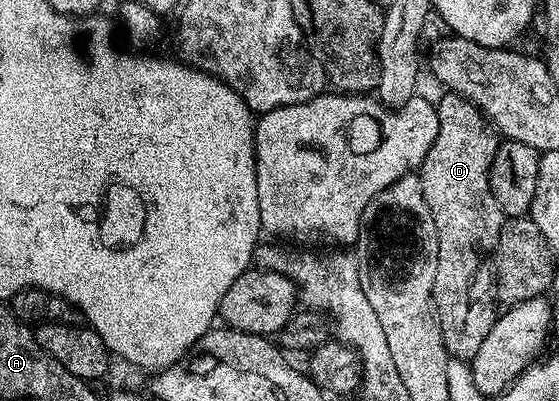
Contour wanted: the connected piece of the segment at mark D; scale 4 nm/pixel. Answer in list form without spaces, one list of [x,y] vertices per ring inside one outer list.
[[[449,91],[442,95],[436,101],[436,139],[428,147],[420,176],[438,236],[434,306],[444,347],[451,358],[469,362],[480,351],[480,343],[484,343],[496,320],[492,254],[500,239],[504,215],[492,195],[490,168],[500,137],[489,118],[468,98]]]

